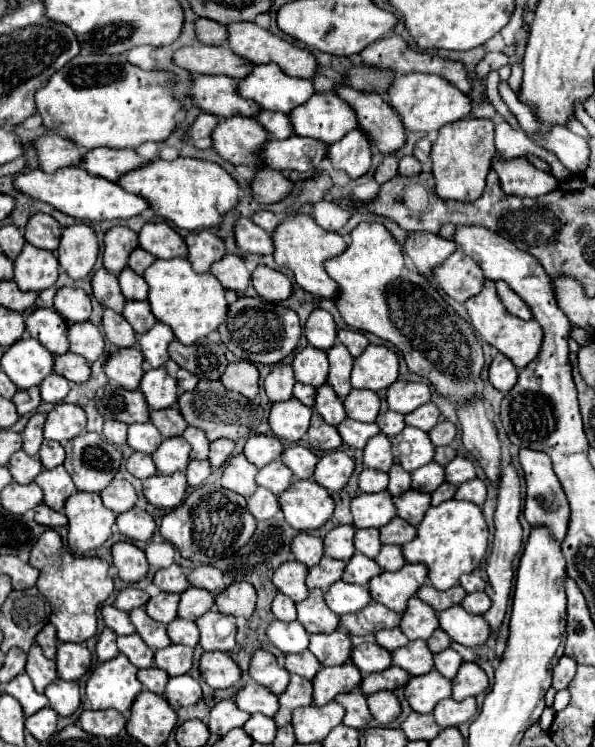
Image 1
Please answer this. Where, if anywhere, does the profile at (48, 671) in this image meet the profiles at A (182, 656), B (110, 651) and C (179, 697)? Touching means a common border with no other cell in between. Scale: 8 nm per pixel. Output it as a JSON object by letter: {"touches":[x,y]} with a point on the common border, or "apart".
{"A":"apart","B":"apart","C":"apart"}

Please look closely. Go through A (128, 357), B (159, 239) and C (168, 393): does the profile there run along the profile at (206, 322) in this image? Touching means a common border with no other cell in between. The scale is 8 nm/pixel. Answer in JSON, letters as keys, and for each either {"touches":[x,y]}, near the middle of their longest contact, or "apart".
{"A":"apart","B":{"touches":[172,257]},"C":"apart"}

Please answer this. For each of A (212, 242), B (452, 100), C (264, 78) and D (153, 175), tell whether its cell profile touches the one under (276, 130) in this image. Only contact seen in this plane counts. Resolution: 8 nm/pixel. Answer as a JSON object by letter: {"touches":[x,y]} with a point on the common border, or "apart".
{"A":"apart","B":"apart","C":{"touches":[274,111]},"D":"apart"}

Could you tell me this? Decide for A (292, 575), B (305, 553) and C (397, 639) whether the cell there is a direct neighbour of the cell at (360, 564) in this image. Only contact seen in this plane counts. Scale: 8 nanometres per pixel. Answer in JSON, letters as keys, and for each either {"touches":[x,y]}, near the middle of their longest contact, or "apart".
{"A":"apart","B":"apart","C":"apart"}

